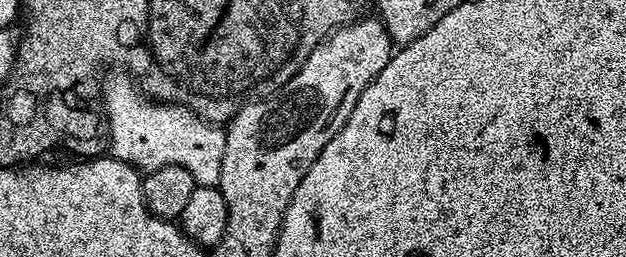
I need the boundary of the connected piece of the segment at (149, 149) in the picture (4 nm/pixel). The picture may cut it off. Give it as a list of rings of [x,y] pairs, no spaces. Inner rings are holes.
[[[119,74],[108,76],[107,84],[101,88],[101,104],[105,109],[105,124],[109,129],[109,152],[116,160],[132,164],[140,174],[161,170],[161,166],[185,166],[193,174],[198,186],[216,187],[221,178],[221,158],[225,158],[226,131],[214,128],[207,120],[202,120],[195,112],[186,112],[183,104],[156,102],[148,98],[130,79],[121,86]]]

